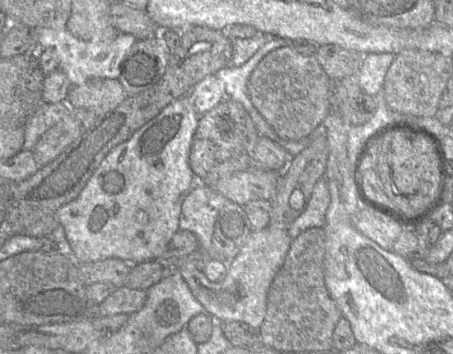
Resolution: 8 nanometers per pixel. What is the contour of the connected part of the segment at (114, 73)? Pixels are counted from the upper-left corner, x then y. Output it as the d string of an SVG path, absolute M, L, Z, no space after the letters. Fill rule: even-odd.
M34 28L36 43L41 50L53 50L59 67L70 84L77 86L94 78L119 79L120 66L128 50L137 39L127 33L119 33L112 41L88 42L74 37L67 29Z

